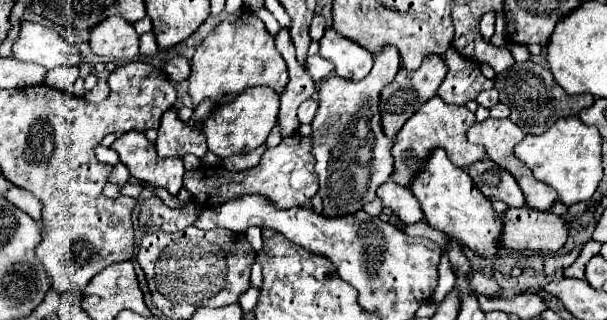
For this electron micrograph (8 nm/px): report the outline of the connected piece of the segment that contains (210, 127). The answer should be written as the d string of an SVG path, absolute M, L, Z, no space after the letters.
M250 87L242 91L234 101L214 109L212 115L206 119L204 133L208 139L208 149L220 159L226 159L230 155L248 153L260 147L274 129L274 125L278 123L278 107L280 107L280 95L274 89Z

